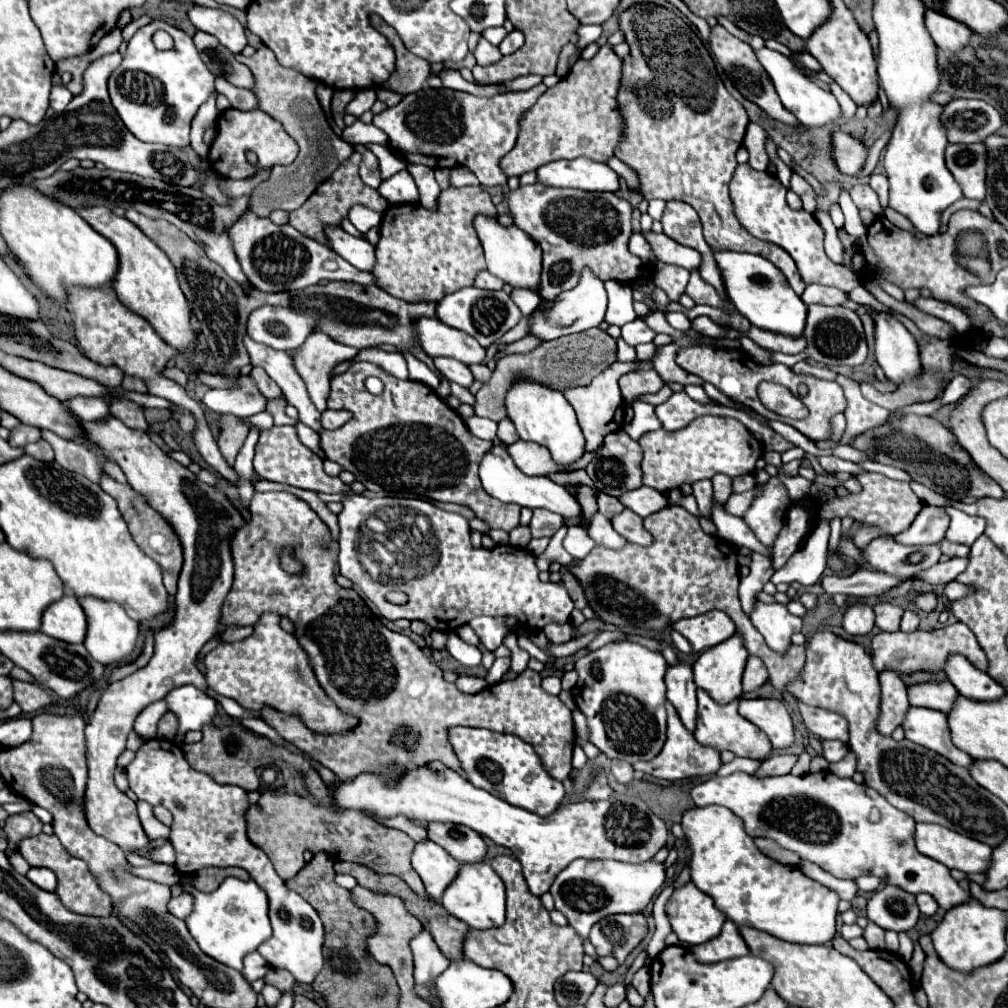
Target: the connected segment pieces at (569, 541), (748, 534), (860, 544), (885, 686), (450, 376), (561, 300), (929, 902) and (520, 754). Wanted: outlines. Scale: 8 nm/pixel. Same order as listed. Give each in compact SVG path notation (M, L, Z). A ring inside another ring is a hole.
M568 527L568 535L562 545L574 559L584 559L592 551L594 541L580 527Z
M712 503L712 521L718 529L718 537L722 537L724 541L730 541L734 545L742 545L742 547L748 547L756 553L762 553L762 555L772 555L772 551L768 547L764 547L756 537L754 533L746 527L746 523L740 519L740 517L734 517L726 511L724 503Z
M860 473L856 477L862 483L862 491L852 493L850 497L836 497L830 503L818 503L818 519L828 519L830 521L834 515L838 515L838 517L850 515L854 521L876 527L876 529L862 529L854 535L854 545L858 549L864 549L880 533L890 533L890 535L900 533L920 513L922 501L916 497L916 493L910 489L910 485L906 481L894 481L894 479L888 479L880 473Z
M886 671L880 675L880 687L882 687L880 701L882 713L878 719L878 731L882 735L890 735L898 725L902 725L902 721L906 719L906 711L910 709L908 687L894 671Z
M434 357L432 361L434 361L434 367L436 367L438 371L442 371L448 381L458 383L458 385L462 385L462 387L466 387L466 389L472 387L474 375L472 375L472 371L470 371L466 365L458 363L458 361L454 361L454 359L446 359L446 357Z
M586 269L582 273L580 283L578 283L576 289L570 289L570 291L558 295L556 299L550 299L548 303L542 303L540 309L534 311L530 331L534 335L538 335L540 339L548 341L548 339L554 339L554 337L562 337L562 335L570 335L570 333L580 333L584 329L598 327L604 321L606 305L608 305L608 295L606 295L604 283L594 273L590 273Z
M926 893L916 895L916 901L918 901L918 907L920 907L920 911L922 911L924 915L934 915L934 913L938 911L938 903L936 903L936 899L930 897L930 895L926 895Z
M450 727L448 729L450 745L460 761L462 771L474 787L490 791L492 795L500 795L514 807L522 807L540 817L552 815L564 799L562 781L552 779L552 775L542 769L542 761L538 753L524 743L516 735L472 729L472 727Z

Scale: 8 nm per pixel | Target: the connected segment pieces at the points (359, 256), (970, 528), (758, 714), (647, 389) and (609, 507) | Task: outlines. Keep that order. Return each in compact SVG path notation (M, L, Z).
M326 227L326 235L328 235L332 251L338 253L348 263L352 263L356 269L360 269L360 271L374 269L374 265L376 265L374 247L366 239L352 237L340 227Z
M944 507L944 511L950 517L950 527L946 531L946 539L952 543L962 543L962 545L972 545L982 533L986 521L982 517L972 517L966 515L964 511L958 511L954 507Z
M742 699L740 713L766 733L774 749L786 749L794 743L794 723L784 701L778 699Z
M652 359L648 361L638 361L638 367L619 379L619 387L622 397L626 401L631 401L635 397L643 394L654 394L664 387L662 377L656 373Z
M600 493L600 495L598 495L598 509L600 509L602 515L614 517L614 515L618 515L618 513L624 509L624 505L622 505L616 497L610 497L610 495Z

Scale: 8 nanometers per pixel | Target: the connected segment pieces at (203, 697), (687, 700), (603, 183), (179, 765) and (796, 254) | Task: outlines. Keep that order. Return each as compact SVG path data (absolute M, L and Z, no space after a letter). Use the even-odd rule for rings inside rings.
M192 685L170 691L166 695L166 701L168 701L168 709L172 713L176 713L178 721L180 721L178 739L182 739L182 735L190 729L200 731L204 725L214 723L216 713L218 713L216 699L212 699L210 695L202 693L200 689L192 687Z
M686 661L668 665L666 669L666 689L668 701L676 707L682 723L694 731L696 725L696 685L692 679L692 667Z
M588 157L578 159L560 159L546 163L536 169L536 181L546 187L562 187L562 189L582 189L582 191L616 191L618 189L618 175L606 165L598 161L590 161Z
M150 739L144 741L142 747L136 753L136 759L126 767L128 771L128 779L130 779L130 789L136 793L138 799L148 801L150 805L164 805L172 815L174 815L174 823L172 823L172 833L170 833L170 841L174 843L176 849L176 869L180 873L192 875L196 873L200 867L242 867L250 873L250 877L268 893L270 899L270 921L272 921L272 937L268 941L264 941L258 947L258 953L276 969L286 969L292 973L292 977L298 983L306 983L312 985L316 975L320 973L322 965L324 965L324 957L322 957L322 943L324 943L324 923L318 917L316 909L298 893L290 891L284 881L278 877L278 873L274 871L268 855L256 847L248 835L246 835L246 819L244 813L248 809L248 797L246 791L238 785L220 785L216 783L210 775L194 771L188 763L186 757L182 753L182 749L168 741L168 739Z
M740 163L730 181L730 197L734 203L734 213L746 231L788 251L806 285L822 283L824 231L812 213L806 213L804 209L796 211L786 203L786 187L778 181L778 177L766 171L756 171L748 163Z

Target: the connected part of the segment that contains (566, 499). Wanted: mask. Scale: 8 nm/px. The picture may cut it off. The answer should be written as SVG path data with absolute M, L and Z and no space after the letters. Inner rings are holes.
M494 445L482 459L480 463L480 479L482 479L482 487L488 495L504 501L504 503L518 503L522 507L530 507L530 509L536 509L536 507L542 507L542 509L548 509L552 513L558 513L562 515L564 519L576 519L582 515L582 507L578 505L578 501L560 485L556 485L554 481L550 481L548 477L530 477L526 473L522 473L512 457L508 455L508 451L504 447L498 447Z

